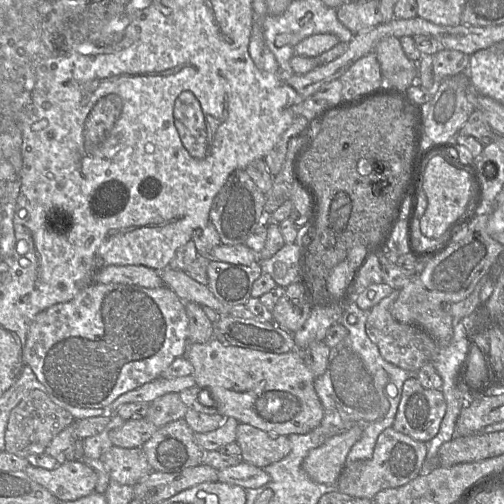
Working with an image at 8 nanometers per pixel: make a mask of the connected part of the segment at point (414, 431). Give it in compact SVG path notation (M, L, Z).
M410 377L403 383L392 427L425 443L437 435L445 411L446 401L441 390L426 389L415 377Z

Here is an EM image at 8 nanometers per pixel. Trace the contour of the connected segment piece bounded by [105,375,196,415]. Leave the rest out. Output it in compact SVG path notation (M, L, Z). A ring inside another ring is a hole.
M193 375L166 379L158 377L155 380L128 391L119 396L110 406L105 407L108 415L113 415L123 404L133 402L152 403L167 393L180 393L181 391L196 385Z

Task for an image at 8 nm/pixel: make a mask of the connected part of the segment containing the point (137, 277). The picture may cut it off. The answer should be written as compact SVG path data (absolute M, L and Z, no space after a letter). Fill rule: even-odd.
M109 265L100 270L95 283L132 284L145 288L163 285L160 272L144 265Z

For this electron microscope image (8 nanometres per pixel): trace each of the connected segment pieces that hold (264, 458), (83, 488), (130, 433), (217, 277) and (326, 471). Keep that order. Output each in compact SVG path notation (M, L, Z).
M245 423L237 427L236 443L240 446L242 461L259 468L283 459L291 451L287 436L272 435Z
M81 460L63 461L55 469L28 466L24 470L35 482L51 492L60 502L73 501L95 491L98 475Z
M146 417L131 419L109 434L113 446L121 448L141 447L156 431L157 427Z
M211 260L207 267L208 288L227 306L245 306L253 283L263 273L260 262L251 265Z
M353 426L347 431L329 438L322 445L311 449L303 460L302 467L316 483L335 486L346 465L347 454L361 438L363 430Z

